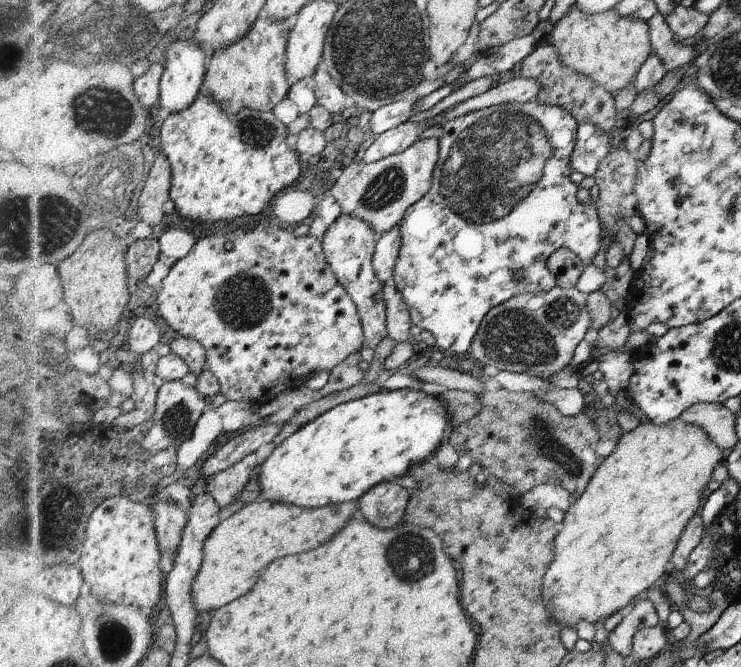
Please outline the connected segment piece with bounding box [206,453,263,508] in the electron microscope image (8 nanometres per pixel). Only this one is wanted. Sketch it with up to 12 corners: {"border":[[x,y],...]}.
{"border":[[251,454],[227,471],[208,477],[209,492],[230,506],[262,466]]}

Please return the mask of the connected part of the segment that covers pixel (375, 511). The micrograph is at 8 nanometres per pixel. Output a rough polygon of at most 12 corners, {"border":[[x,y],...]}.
{"border":[[383,482],[358,499],[379,529],[406,527],[407,488]]}

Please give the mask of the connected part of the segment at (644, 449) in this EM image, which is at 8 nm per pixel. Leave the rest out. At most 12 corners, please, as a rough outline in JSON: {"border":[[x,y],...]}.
{"border":[[681,416],[621,435],[555,539],[557,626],[664,572],[724,458]]}

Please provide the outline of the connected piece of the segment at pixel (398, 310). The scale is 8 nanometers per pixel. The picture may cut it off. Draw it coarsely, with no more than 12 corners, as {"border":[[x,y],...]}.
{"border":[[392,279],[384,284],[388,335],[410,341],[411,316]]}

